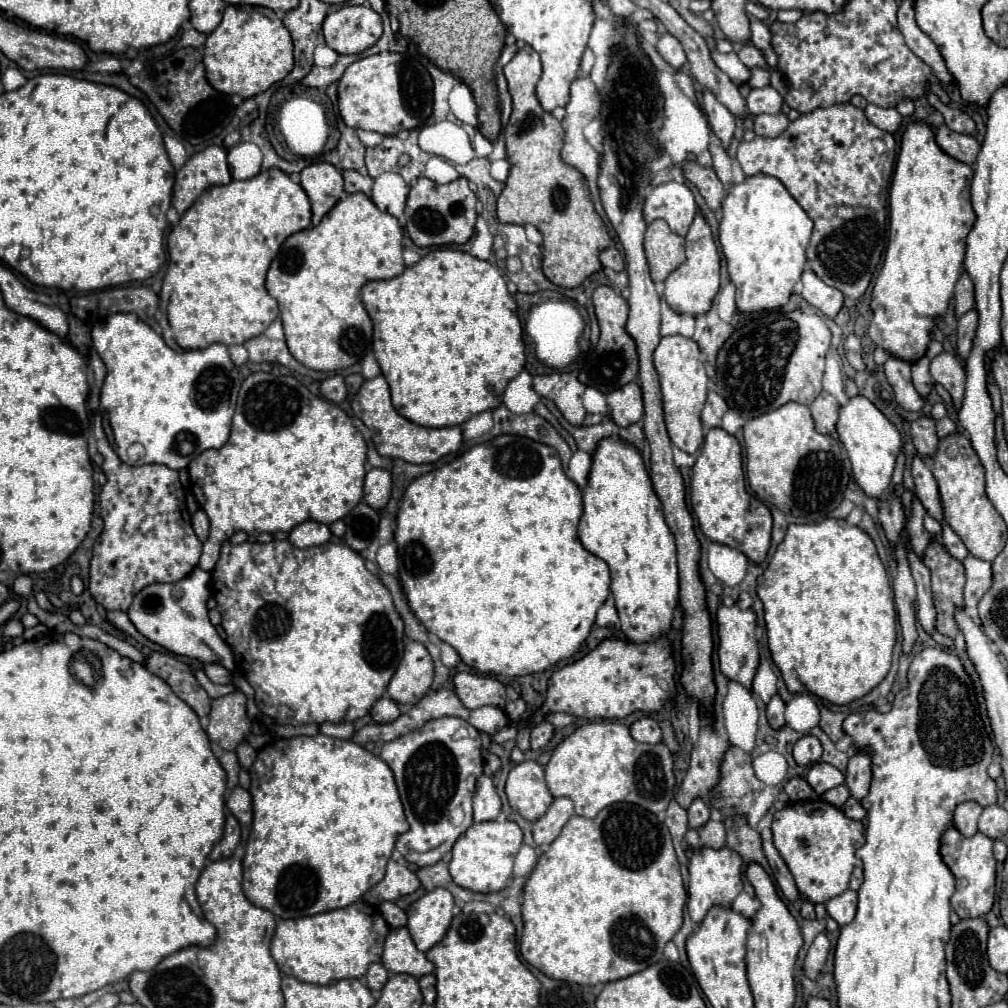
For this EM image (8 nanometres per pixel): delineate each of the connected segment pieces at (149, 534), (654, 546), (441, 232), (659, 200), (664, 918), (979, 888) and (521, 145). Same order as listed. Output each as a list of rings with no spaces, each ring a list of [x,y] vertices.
[[[95,411],[95,423],[93,431],[97,437],[99,453],[105,457],[103,473],[107,477],[107,483],[103,485],[99,493],[99,507],[103,517],[103,531],[99,539],[93,545],[93,557],[91,557],[91,571],[89,571],[89,591],[95,597],[97,603],[101,603],[107,611],[127,611],[133,597],[151,583],[175,583],[183,577],[187,577],[199,563],[201,547],[203,543],[197,539],[191,527],[191,517],[185,507],[183,487],[179,481],[179,473],[169,469],[167,465],[143,465],[143,467],[131,467],[123,463],[117,453],[111,449],[103,427],[101,417]]]
[[[603,439],[595,449],[589,483],[583,489],[579,539],[611,569],[611,593],[625,637],[631,643],[649,643],[667,633],[679,603],[675,537],[665,523],[645,463],[633,445]]]
[[[427,177],[415,179],[411,185],[407,205],[405,205],[405,227],[409,237],[419,247],[431,247],[431,245],[449,245],[449,243],[467,243],[473,235],[477,211],[475,211],[477,197],[469,189],[469,183],[465,177],[459,177],[451,183],[437,185]]]
[[[669,181],[653,187],[643,205],[643,217],[647,223],[655,219],[667,221],[669,229],[677,235],[687,235],[697,215],[697,203],[691,189],[685,183]]]
[[[615,803],[615,805],[609,805],[603,811],[599,811],[597,817],[593,817],[593,819],[573,815],[565,823],[559,837],[551,843],[549,851],[539,857],[535,869],[531,871],[531,875],[527,877],[527,883],[523,887],[524,927],[519,951],[521,951],[521,957],[529,965],[537,967],[541,973],[545,973],[551,979],[577,983],[577,985],[597,985],[597,983],[609,983],[615,979],[623,979],[627,975],[643,971],[645,967],[657,963],[663,957],[665,943],[673,939],[673,935],[679,931],[679,927],[683,923],[685,901],[687,901],[687,891],[685,891],[685,885],[683,885],[683,879],[679,873],[679,863],[677,863],[677,855],[675,855],[675,849],[671,843],[671,835],[667,831],[667,827],[653,813],[649,813],[643,807],[633,805],[633,803]]]
[[[955,827],[947,831],[941,839],[941,855],[943,861],[949,865],[957,879],[957,891],[951,897],[951,907],[961,919],[971,917],[985,917],[995,901],[995,857],[993,857],[993,839],[983,833],[975,833],[971,839],[959,835]]]
[[[525,45],[503,69],[513,97],[513,113],[505,127],[507,161],[511,163],[509,179],[497,199],[497,217],[501,223],[535,225],[543,233],[543,273],[563,287],[579,287],[589,275],[601,269],[599,253],[609,247],[611,237],[597,215],[585,177],[571,165],[563,163],[563,125],[551,113],[543,111],[535,97],[535,85],[541,79],[539,53]]]

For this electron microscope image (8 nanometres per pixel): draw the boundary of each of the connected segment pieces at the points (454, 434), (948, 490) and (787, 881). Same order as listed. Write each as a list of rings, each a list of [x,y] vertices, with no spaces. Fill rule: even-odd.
[[[377,375],[373,379],[363,381],[361,389],[351,399],[351,411],[371,431],[375,449],[383,457],[403,459],[403,461],[409,461],[409,463],[433,463],[433,461],[441,459],[443,455],[455,453],[461,447],[461,427],[429,429],[429,427],[415,425],[409,419],[403,419],[391,405],[389,385],[387,385],[383,375]]]
[[[939,449],[933,457],[933,475],[939,485],[943,521],[961,537],[973,557],[991,563],[1005,547],[1007,525],[985,493],[985,471],[979,463],[979,457],[975,455],[975,451],[967,451],[967,455],[947,457],[945,449]]]
[[[763,829],[761,831],[761,837],[763,837],[763,851],[769,859],[769,865],[773,869],[773,875],[775,875],[775,881],[781,889],[781,893],[789,899],[789,901],[795,901],[799,897],[799,891],[797,891],[797,885],[793,881],[793,875],[789,871],[789,867],[783,863],[779,851],[775,851],[775,845],[771,841],[771,831],[769,829]]]

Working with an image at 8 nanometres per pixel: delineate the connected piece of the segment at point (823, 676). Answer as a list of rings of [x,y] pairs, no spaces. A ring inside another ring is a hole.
[[[825,519],[821,523],[811,523],[811,525],[789,525],[785,539],[777,547],[769,567],[757,579],[757,595],[759,595],[759,599],[765,607],[765,623],[767,623],[769,649],[771,649],[773,663],[779,667],[779,671],[785,679],[785,685],[791,693],[811,693],[811,695],[817,695],[821,699],[827,699],[829,703],[847,705],[855,699],[861,699],[869,691],[873,691],[885,679],[885,675],[891,667],[893,645],[895,645],[895,639],[897,639],[897,629],[895,629],[897,611],[895,611],[893,589],[887,571],[885,571],[885,567],[883,567],[883,563],[881,563],[881,559],[875,551],[871,537],[867,533],[863,533],[859,527],[847,525],[847,521],[843,521],[843,519]]]

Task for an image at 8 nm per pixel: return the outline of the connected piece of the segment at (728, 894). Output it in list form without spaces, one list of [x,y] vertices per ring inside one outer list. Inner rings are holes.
[[[723,847],[719,851],[715,849],[699,849],[693,851],[693,857],[689,861],[689,901],[687,911],[691,919],[699,925],[707,911],[711,907],[725,907],[729,909],[735,901],[735,897],[743,891],[743,879],[741,879],[741,857],[729,849]]]

